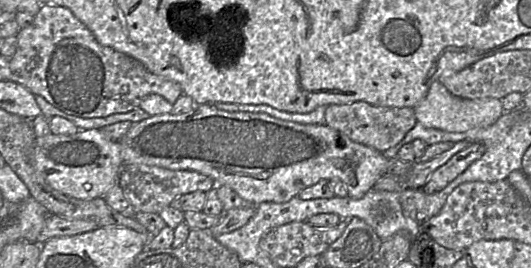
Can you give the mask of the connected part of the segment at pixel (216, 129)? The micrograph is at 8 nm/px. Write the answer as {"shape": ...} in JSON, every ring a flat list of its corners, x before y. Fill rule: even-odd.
{"shape":[[212,104,195,105,190,111,173,114,165,113,149,116,137,123,133,123,126,134,119,140,123,165,156,165,172,170,192,170,204,174,215,181,216,185,226,185,234,190,241,198,257,206,263,202,284,203,297,196,305,188,318,183,321,180,339,179,348,187,348,197,360,199,386,172,390,160,380,151,357,143,340,132,325,124,299,124,292,121,282,120,267,113,229,112,216,108]]}

